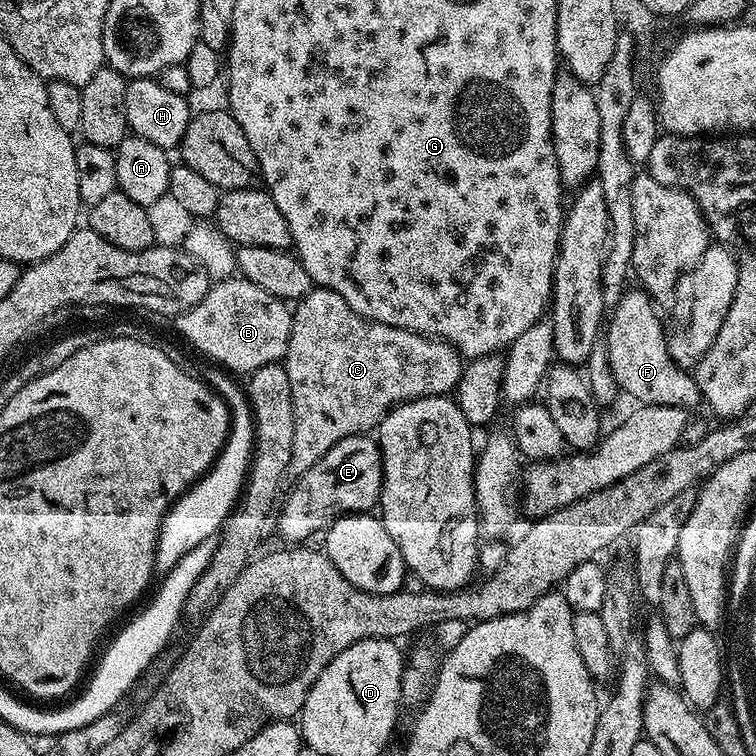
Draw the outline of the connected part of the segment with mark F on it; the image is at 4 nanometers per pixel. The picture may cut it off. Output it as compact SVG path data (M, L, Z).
M633 290L625 291L624 296L618 302L618 306L616 308L611 309L610 315L606 320L606 331L603 333L602 342L608 347L608 361L610 362L610 370L614 374L614 378L616 379L616 383L618 385L619 391L621 393L624 392L628 396L633 396L636 399L635 403L637 405L641 404L661 404L662 406L674 406L675 408L686 408L689 410L695 409L694 406L697 403L698 405L702 400L702 388L698 383L697 377L696 380L692 377L693 373L691 371L685 370L683 368L679 368L676 363L672 361L670 358L670 354L668 353L667 347L660 346L660 348L656 348L656 323L659 322L660 316L656 311L658 311L657 305L654 303L651 296L648 295L647 292L643 290L635 290L636 292L632 292Z

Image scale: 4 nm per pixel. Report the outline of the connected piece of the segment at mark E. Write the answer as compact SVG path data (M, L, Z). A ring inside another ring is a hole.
M371 435L342 438L306 474L302 474L287 489L284 505L279 505L280 517L275 517L274 526L280 531L281 541L296 546L308 542L312 535L323 533L328 525L340 516L364 514L377 507L380 487L384 477L384 463L380 457L380 445Z

